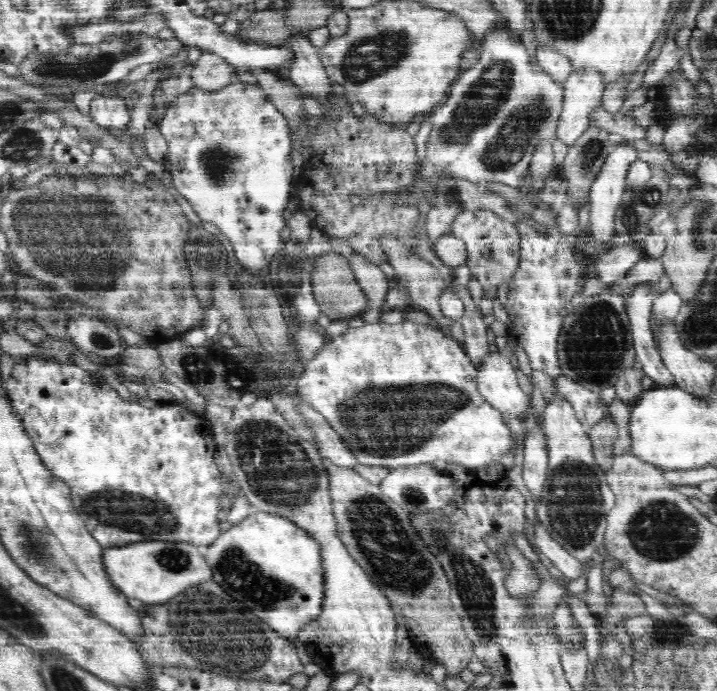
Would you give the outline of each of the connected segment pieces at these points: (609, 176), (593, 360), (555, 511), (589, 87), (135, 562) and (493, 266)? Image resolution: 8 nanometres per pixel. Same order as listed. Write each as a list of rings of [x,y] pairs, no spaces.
[[[629,143],[614,145],[610,154],[605,158],[605,163],[602,165],[598,176],[596,176],[595,182],[592,183],[589,194],[589,234],[597,243],[604,244],[604,246],[607,246],[607,242],[610,241],[615,246],[615,214],[626,190],[625,180],[629,166],[635,160],[638,160],[638,151]]]
[[[644,256],[628,270],[622,280],[614,282],[599,295],[580,298],[574,304],[574,312],[564,316],[562,330],[558,336],[557,353],[563,376],[591,392],[600,394],[602,390],[614,387],[625,370],[638,365],[625,298],[635,286],[660,280],[664,273],[661,259]]]
[[[553,394],[552,400],[547,403],[543,416],[543,428],[547,439],[549,468],[546,484],[535,506],[539,523],[551,535],[556,543],[562,545],[570,555],[582,563],[584,573],[585,563],[592,558],[592,554],[604,543],[607,514],[615,506],[615,494],[608,486],[606,474],[594,461],[594,448],[588,437],[586,428],[578,421],[573,413],[573,407],[560,394]]]
[[[580,70],[568,75],[564,85],[564,106],[558,126],[557,138],[572,146],[577,138],[590,126],[594,108],[601,106],[606,84],[595,70]]]
[[[132,542],[116,548],[110,546],[104,552],[104,566],[120,593],[148,604],[164,604],[188,587],[213,578],[201,548],[188,542]]]
[[[490,210],[460,212],[452,226],[453,235],[462,238],[466,245],[467,262],[471,278],[482,285],[484,295],[494,300],[497,286],[514,278],[520,260],[520,233],[514,223],[500,218]]]

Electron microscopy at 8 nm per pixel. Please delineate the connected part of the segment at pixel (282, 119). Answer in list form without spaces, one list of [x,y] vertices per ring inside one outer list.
[[[232,82],[217,91],[203,91],[194,87],[184,94],[180,94],[168,106],[168,110],[166,110],[166,114],[164,114],[164,118],[158,123],[158,126],[168,143],[168,154],[162,161],[166,170],[172,174],[174,188],[189,202],[194,212],[200,216],[202,221],[205,220],[216,225],[221,231],[221,234],[224,234],[228,238],[233,246],[238,267],[246,269],[256,276],[263,275],[267,277],[276,254],[282,248],[282,244],[284,244],[284,239],[282,239],[282,230],[286,226],[284,210],[288,206],[288,200],[291,200],[290,196],[293,188],[292,171],[294,170],[294,165],[292,165],[292,156],[290,155],[293,146],[290,139],[291,128],[289,127],[287,118],[272,103],[265,100],[260,86]]]

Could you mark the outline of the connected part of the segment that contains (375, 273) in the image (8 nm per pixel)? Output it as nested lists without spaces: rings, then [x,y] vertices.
[[[358,252],[348,258],[355,279],[362,287],[366,299],[368,299],[368,308],[361,313],[364,323],[375,324],[384,310],[384,297],[391,289],[392,282],[388,280],[380,265],[374,264]]]

